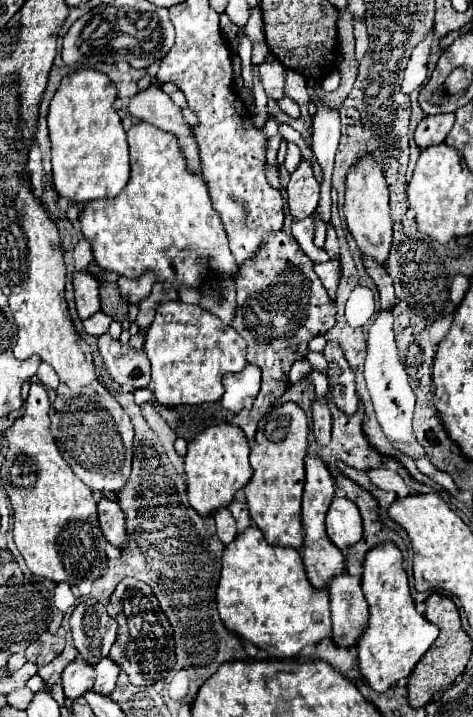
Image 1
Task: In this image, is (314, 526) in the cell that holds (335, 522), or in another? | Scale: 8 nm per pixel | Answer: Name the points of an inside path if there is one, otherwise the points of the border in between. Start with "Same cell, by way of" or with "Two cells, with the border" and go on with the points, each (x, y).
Two cells, with the border (335, 498), (328, 509), (325, 518), (325, 528), (330, 541), (340, 551), (347, 553)

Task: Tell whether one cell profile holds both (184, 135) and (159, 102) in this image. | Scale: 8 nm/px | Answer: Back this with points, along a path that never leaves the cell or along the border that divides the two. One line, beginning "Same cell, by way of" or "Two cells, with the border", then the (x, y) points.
Same cell, by way of (175, 121)

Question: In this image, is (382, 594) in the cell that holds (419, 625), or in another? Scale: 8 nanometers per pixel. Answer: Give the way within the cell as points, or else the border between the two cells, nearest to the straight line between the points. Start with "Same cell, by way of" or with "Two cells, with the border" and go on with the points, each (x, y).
Same cell, by way of (407, 604), (393, 605)

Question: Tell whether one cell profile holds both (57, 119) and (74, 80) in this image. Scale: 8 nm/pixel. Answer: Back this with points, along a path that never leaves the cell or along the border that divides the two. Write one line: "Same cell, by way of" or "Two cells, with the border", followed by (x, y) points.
Same cell, by way of (59, 103)

